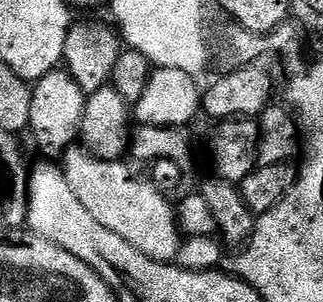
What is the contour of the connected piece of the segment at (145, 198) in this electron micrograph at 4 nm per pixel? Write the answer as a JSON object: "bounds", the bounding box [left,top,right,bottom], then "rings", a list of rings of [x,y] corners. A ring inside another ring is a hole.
{"bounds":[64,145,184,263],"rings":[[[75,145],[65,152],[64,170],[68,185],[76,192],[80,205],[112,233],[120,233],[140,253],[158,263],[174,263],[184,242],[178,225],[175,204],[169,203],[152,184],[134,175],[132,168],[122,159],[97,159],[81,146]]]}

